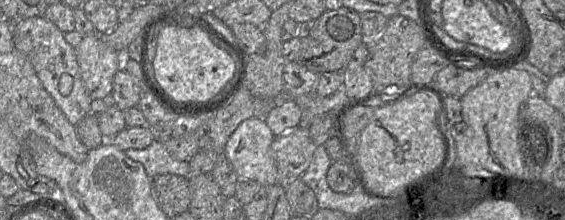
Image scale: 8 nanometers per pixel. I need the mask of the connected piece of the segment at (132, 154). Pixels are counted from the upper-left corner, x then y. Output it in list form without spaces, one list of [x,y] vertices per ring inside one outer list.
[[[156,138],[145,149],[127,149],[124,153],[145,168],[149,177],[159,174],[191,175],[189,162],[174,159],[168,152],[164,141]]]

